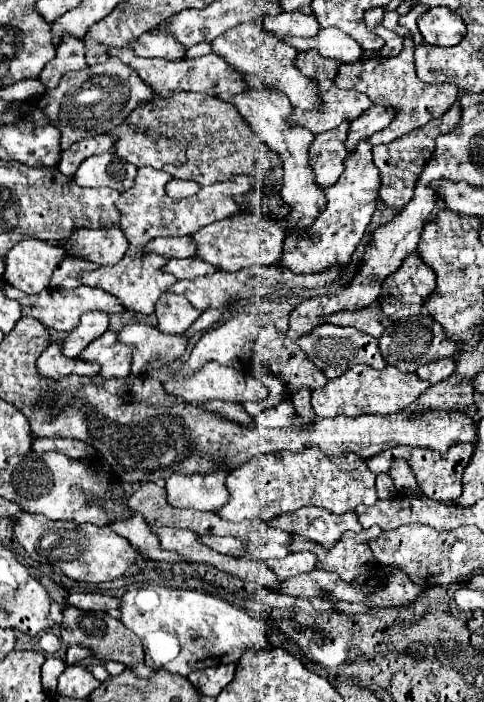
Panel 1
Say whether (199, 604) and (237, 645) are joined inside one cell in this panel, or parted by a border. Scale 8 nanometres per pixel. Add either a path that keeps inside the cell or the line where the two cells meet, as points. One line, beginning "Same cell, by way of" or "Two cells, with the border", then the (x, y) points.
Same cell, by way of (221, 616)

